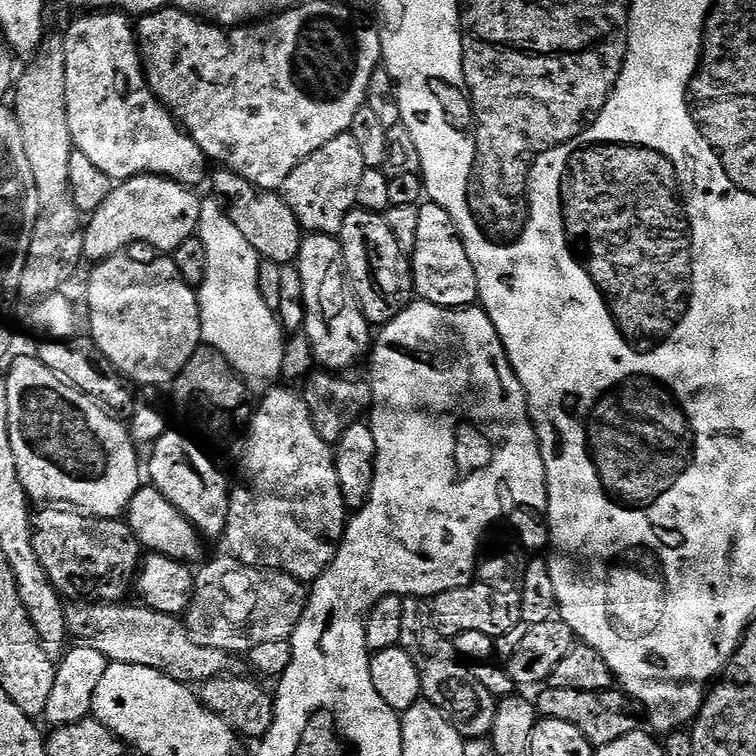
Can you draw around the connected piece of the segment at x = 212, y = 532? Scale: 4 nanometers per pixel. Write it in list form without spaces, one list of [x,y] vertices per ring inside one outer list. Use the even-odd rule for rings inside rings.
[[[180,430],[163,432],[150,445],[150,452],[152,457],[146,460],[146,476],[152,479],[149,480],[151,487],[157,488],[162,498],[175,506],[200,531],[201,536],[209,541],[219,541],[228,521],[230,483],[216,469],[215,462],[211,460],[213,457],[191,436]]]

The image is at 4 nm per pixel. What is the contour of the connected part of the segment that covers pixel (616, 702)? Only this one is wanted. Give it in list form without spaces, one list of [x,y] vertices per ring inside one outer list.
[[[551,686],[541,687],[540,690],[541,692],[534,696],[537,713],[546,720],[570,722],[570,726],[578,726],[578,730],[586,734],[586,738],[593,746],[618,742],[618,738],[637,731],[635,712],[637,709],[623,691],[591,692],[590,690],[566,690]]]

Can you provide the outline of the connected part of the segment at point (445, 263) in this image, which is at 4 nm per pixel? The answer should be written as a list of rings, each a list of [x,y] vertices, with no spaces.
[[[431,202],[419,205],[418,242],[410,253],[412,287],[415,295],[427,304],[443,308],[466,308],[477,303],[480,291],[476,268],[466,254],[466,246],[460,241],[460,231],[454,226],[450,214],[442,206]]]

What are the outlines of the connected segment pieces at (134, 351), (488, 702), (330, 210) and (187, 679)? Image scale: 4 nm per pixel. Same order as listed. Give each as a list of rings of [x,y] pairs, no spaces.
[[[117,254],[108,257],[106,260],[99,261],[92,272],[92,277],[88,280],[88,324],[92,327],[90,339],[98,346],[98,350],[123,376],[128,377],[133,385],[139,384],[168,384],[175,381],[177,374],[190,362],[190,358],[202,346],[200,334],[200,301],[198,292],[193,285],[187,284],[181,278],[176,269],[176,263],[170,258],[156,258],[160,260],[131,260],[128,254]]]
[[[418,596],[407,597],[402,610],[399,647],[405,648],[416,663],[423,699],[433,703],[465,741],[483,740],[494,726],[497,697],[492,696],[490,690],[486,690],[486,686],[478,682],[478,678],[474,678],[472,668],[467,663],[457,659],[453,641],[433,624],[431,603]]]
[[[351,134],[334,138],[302,161],[288,175],[282,189],[283,198],[294,210],[301,229],[308,234],[339,237],[346,218],[357,207],[358,182],[362,182],[364,170],[362,150],[358,150],[358,142],[354,142]]]
[[[72,602],[66,607],[66,626],[69,637],[100,649],[112,662],[149,664],[170,678],[191,685],[192,680],[215,680],[229,671],[229,653],[201,642],[188,631],[187,623],[179,616],[162,614],[153,608],[129,602]]]

